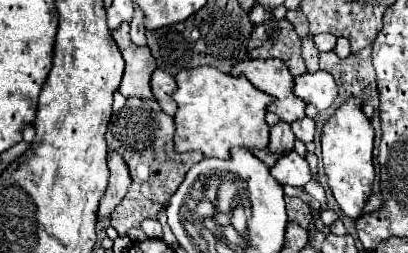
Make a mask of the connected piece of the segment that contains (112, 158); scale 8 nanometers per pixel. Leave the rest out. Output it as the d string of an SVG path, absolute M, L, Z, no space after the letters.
M109 152L109 172L111 172L109 186L107 186L107 192L99 204L99 216L101 218L109 218L109 214L123 200L123 196L127 194L129 184L131 184L127 164L123 162L123 158L117 152Z

